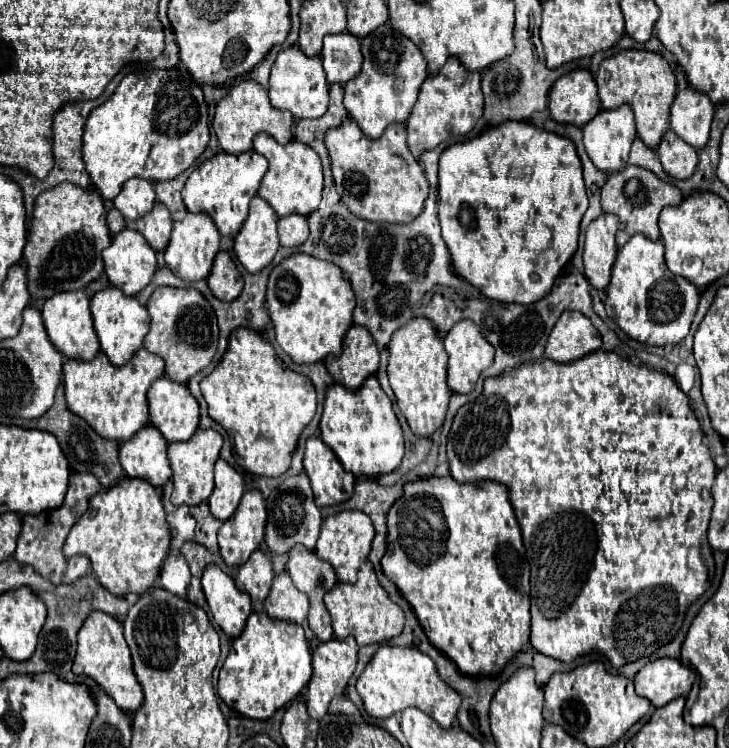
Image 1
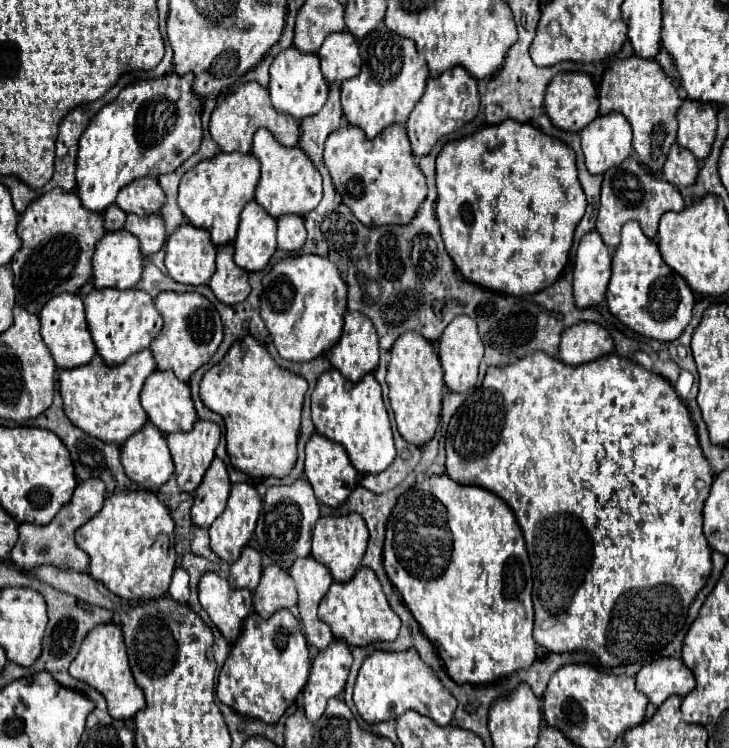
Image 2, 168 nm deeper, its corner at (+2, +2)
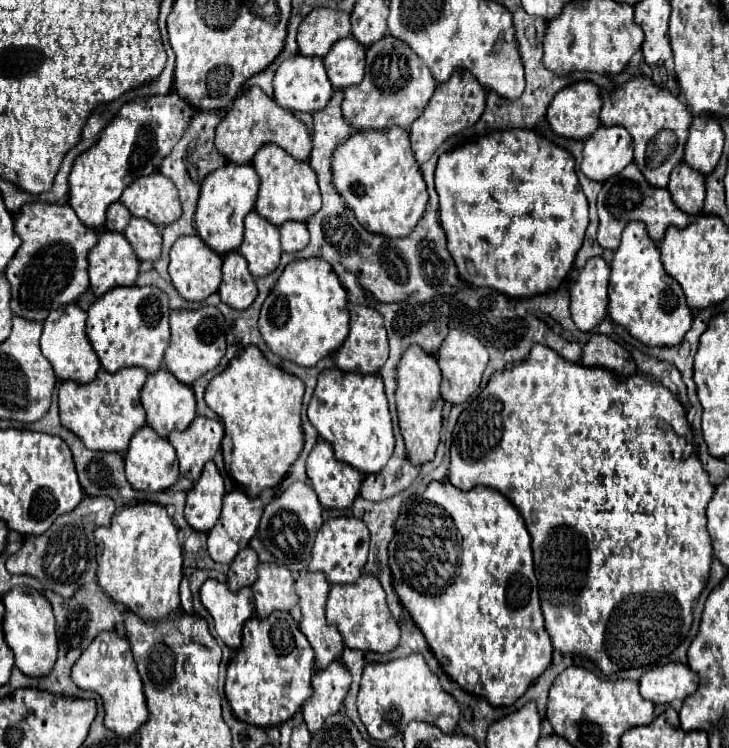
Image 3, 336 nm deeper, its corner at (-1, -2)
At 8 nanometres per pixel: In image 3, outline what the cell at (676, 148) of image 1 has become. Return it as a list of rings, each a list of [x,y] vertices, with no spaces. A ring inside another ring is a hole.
[[[681,163],[673,169],[667,185],[673,203],[687,215],[701,215],[705,201],[705,177]]]

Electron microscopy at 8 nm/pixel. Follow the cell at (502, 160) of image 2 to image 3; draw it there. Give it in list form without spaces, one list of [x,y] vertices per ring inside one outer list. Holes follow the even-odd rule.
[[[513,129],[495,130],[473,143],[467,143],[463,147],[447,151],[439,157],[439,163],[435,169],[435,189],[439,193],[439,215],[441,215],[441,225],[445,229],[445,235],[447,235],[447,249],[457,263],[459,275],[467,283],[479,285],[479,287],[493,287],[509,297],[533,297],[533,295],[545,295],[549,291],[555,291],[561,285],[561,281],[565,279],[565,275],[569,273],[569,269],[573,267],[575,255],[581,249],[585,229],[589,223],[587,199],[585,199],[585,193],[579,187],[579,181],[575,175],[573,155],[569,151],[553,145],[545,137],[541,137],[533,131],[521,131],[521,129],[515,129],[515,131]]]

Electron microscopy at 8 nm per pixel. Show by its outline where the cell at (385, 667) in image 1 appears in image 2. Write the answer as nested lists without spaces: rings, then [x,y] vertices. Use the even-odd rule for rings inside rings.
[[[416,649],[374,651],[372,655],[368,655],[358,671],[354,685],[354,703],[358,713],[368,723],[398,719],[404,711],[414,709],[444,727],[452,723],[456,711],[454,695],[440,683],[440,679],[436,679],[436,673],[420,659]]]

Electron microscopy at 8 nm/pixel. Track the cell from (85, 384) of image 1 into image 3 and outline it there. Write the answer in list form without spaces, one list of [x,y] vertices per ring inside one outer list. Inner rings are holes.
[[[141,367],[123,369],[117,373],[97,371],[95,381],[75,383],[65,381],[59,387],[59,419],[61,425],[73,431],[87,449],[107,451],[107,453],[125,453],[129,441],[137,429],[145,425],[145,411],[139,401],[139,391],[147,379],[147,371]]]

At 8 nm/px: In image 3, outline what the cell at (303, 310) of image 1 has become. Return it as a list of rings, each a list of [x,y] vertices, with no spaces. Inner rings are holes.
[[[317,257],[289,263],[261,307],[259,331],[275,355],[303,367],[313,367],[337,351],[349,333],[349,311],[347,293],[333,267]]]

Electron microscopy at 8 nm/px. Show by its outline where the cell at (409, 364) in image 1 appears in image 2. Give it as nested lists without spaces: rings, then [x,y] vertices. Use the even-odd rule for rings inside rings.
[[[406,331],[404,335],[400,335],[396,339],[396,345],[392,345],[390,349],[386,383],[390,389],[388,397],[400,435],[412,445],[422,447],[436,433],[440,421],[440,409],[442,409],[442,395],[444,395],[442,365],[434,345],[416,331]]]

